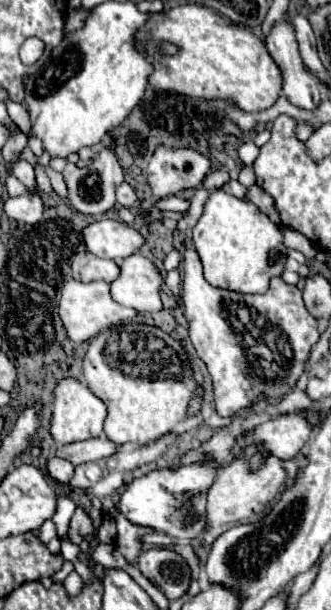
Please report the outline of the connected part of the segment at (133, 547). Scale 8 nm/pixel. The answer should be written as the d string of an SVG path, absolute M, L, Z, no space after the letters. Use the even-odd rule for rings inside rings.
M115 515L115 521L117 521L117 529L119 529L119 535L117 535L117 549L121 551L121 555L127 559L127 561L135 561L139 557L139 553L143 551L143 545L139 541L141 535L145 533L153 533L151 529L145 529L145 527L139 527L139 525L133 525L129 523L123 515Z

